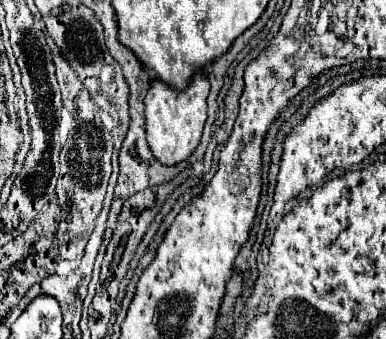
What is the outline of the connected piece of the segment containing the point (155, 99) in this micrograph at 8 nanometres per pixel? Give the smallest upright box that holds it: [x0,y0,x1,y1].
[144,73,210,165]

